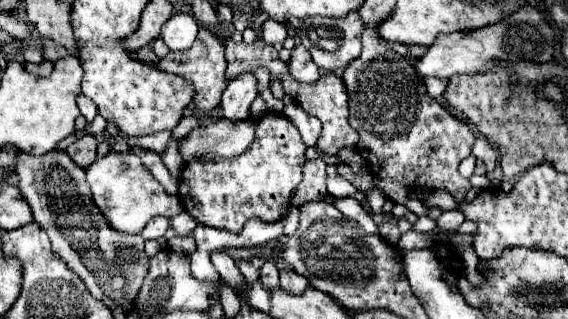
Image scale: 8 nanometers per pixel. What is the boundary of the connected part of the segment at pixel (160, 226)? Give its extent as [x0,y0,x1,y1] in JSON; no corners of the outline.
[141,217,169,239]

